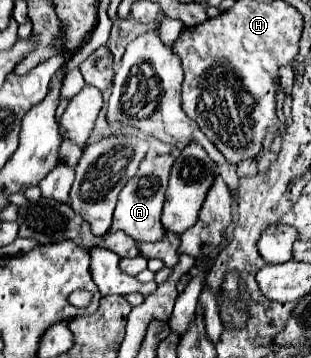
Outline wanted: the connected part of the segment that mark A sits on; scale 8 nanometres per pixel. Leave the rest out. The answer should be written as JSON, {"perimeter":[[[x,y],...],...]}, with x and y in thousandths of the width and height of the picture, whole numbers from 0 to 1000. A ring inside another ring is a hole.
{"perimeter":[[[521,430],[521,436],[469,441],[450,458],[444,486],[386,536],[386,553],[379,553],[379,570],[367,587],[367,620],[354,637],[360,648],[399,642],[431,670],[463,670],[463,676],[502,676],[527,659],[527,637],[514,626],[514,598],[521,598],[527,536],[540,525],[540,492],[547,492],[553,453],[559,453],[559,441],[547,430]]]}

